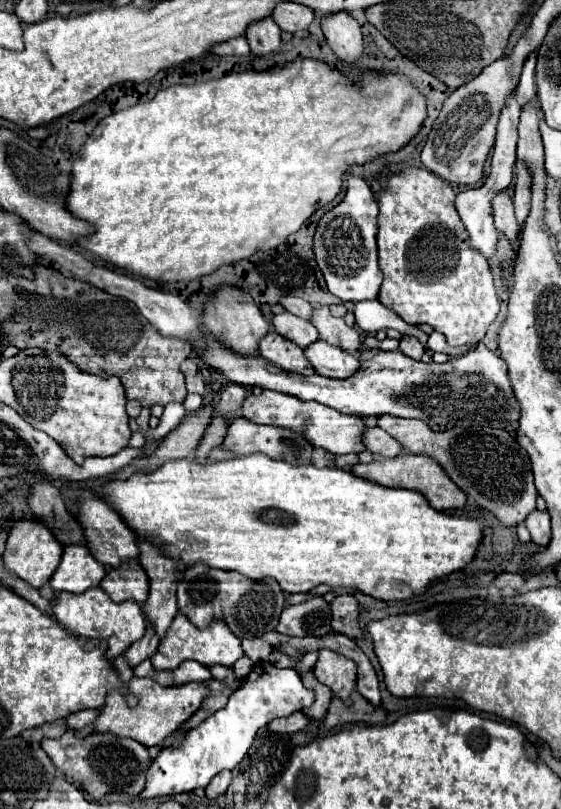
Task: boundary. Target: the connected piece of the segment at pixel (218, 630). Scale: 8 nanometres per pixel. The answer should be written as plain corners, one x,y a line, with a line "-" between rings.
177,613
177,617
173,619
171,627
165,633
165,637
161,639
157,653
151,657
151,663
155,669
163,669
163,671
179,667
185,659
195,659
207,667
217,665
217,663
231,667
239,657
243,657
241,639
233,635
233,631
225,625
225,621
217,621
217,623
211,621
209,627
197,629
185,615

